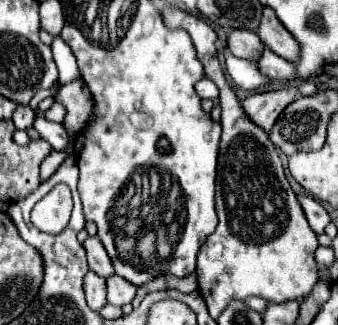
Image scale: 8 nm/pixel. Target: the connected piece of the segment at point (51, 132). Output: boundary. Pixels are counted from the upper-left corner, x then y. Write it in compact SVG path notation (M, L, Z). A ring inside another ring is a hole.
M37 112L37 120L35 120L35 130L39 132L41 138L45 138L53 150L61 150L67 146L67 132L63 128L63 124L51 124L47 122L41 112Z

